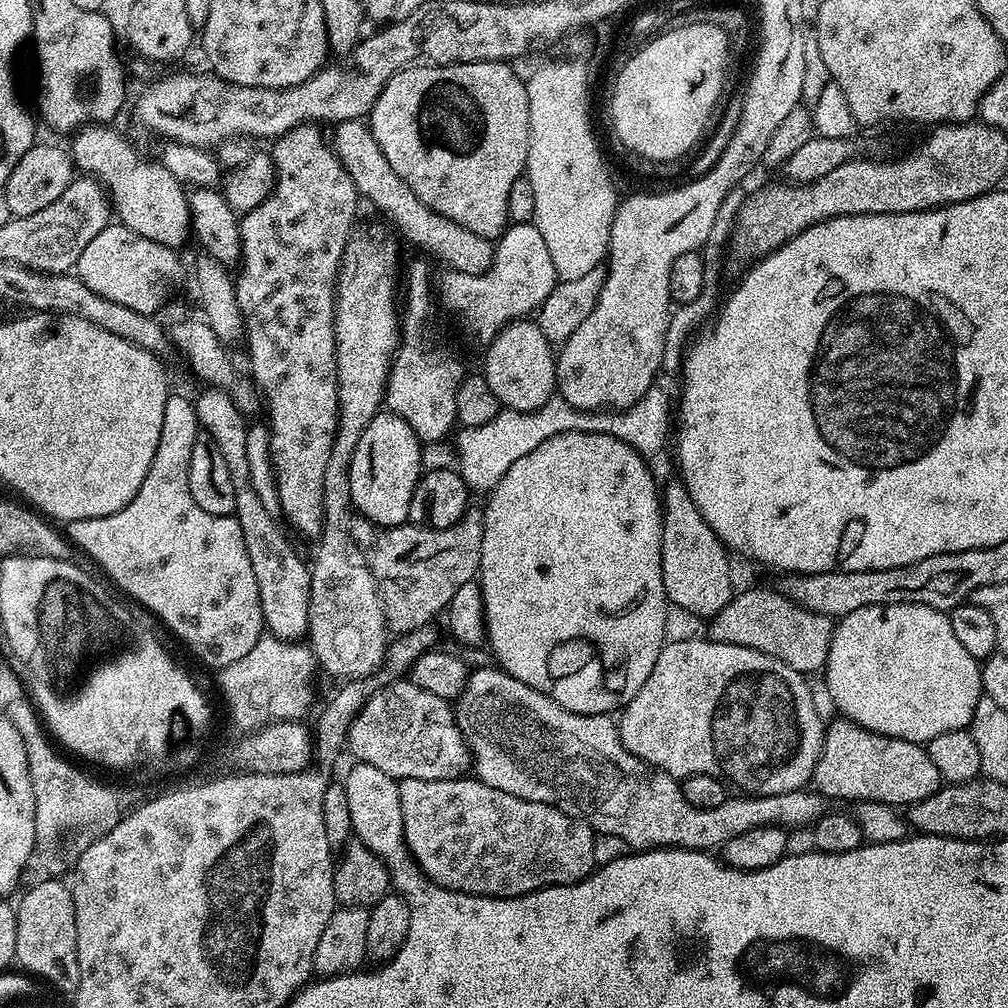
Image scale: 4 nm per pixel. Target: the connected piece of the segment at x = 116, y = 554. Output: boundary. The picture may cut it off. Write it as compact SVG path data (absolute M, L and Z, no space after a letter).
M170 394L162 414L158 450L154 450L154 462L150 462L138 494L114 514L71 521L66 536L75 547L77 544L86 555L93 556L126 595L149 608L206 667L221 670L249 654L266 629L258 578L254 578L254 566L250 566L250 554L246 554L242 526L235 515L219 516L202 510L194 502L194 494L190 494L190 454L194 454L194 442L201 430L195 403L184 396Z

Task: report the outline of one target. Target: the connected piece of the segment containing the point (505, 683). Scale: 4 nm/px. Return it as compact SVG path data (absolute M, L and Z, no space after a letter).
M496 666L475 669L469 675L466 686L462 694L454 702L454 711L456 714L456 724L460 728L462 738L467 740L468 748L472 751L472 768L474 769L475 779L482 781L486 786L494 786L494 790L506 790L506 794L514 794L518 798L526 798L534 802L542 802L562 810L568 816L575 820L583 820L589 828L597 833L605 832L606 834L618 834L622 842L628 844L632 850L647 850L650 848L694 848L697 850L720 850L730 838L738 838L738 834L746 834L746 830L754 830L754 826L778 826L785 830L793 828L807 828L815 824L819 816L824 815L826 811L825 797L817 794L812 790L801 790L798 792L787 792L786 794L770 794L769 796L745 796L743 794L729 795L722 806L714 806L714 810L698 810L686 802L686 794L682 794L680 789L681 781L674 776L667 776L665 772L658 768L652 768L646 762L642 762L626 746L622 746L620 741L620 730L617 721L611 715L587 716L566 710L566 706L558 706L554 698L526 686L526 682L518 682L510 673L501 670Z

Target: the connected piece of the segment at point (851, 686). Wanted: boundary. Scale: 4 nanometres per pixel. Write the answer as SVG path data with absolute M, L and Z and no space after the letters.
M879 604L878 606L866 606L854 610L850 614L839 617L832 629L832 641L830 642L830 654L824 663L822 677L828 683L828 696L836 703L836 708L841 717L853 720L858 726L862 726L871 732L877 732L883 736L893 736L896 740L905 740L924 746L928 741L938 738L938 734L946 734L950 730L968 728L974 718L974 706L978 706L982 689L980 687L980 664L970 654L966 654L964 647L954 635L954 626L950 626L945 613L934 610L925 604Z

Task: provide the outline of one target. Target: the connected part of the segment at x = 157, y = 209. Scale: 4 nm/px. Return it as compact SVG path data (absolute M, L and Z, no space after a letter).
M103 124L85 126L79 129L71 137L71 140L72 148L70 147L70 155L73 165L79 171L81 168L84 171L81 173L85 177L95 177L95 179L103 184L105 192L108 193L111 211L119 223L124 224L134 233L140 234L143 238L148 238L152 242L175 250L182 249L183 244L190 240L192 218L188 209L188 192L185 185L181 184L178 178L174 178L174 174L170 174L170 170L166 170L155 159L143 160L128 145L127 138L122 133L115 132L112 126L105 126Z

